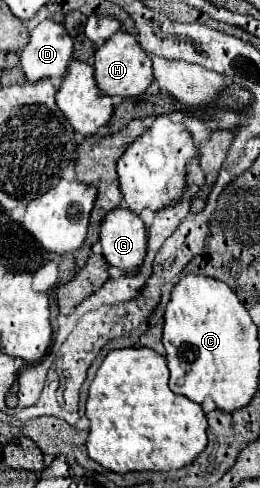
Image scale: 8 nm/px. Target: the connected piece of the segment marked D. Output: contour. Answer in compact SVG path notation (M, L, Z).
M45 19L31 31L29 43L21 51L21 69L31 83L43 77L59 79L71 59L73 39L61 23Z

